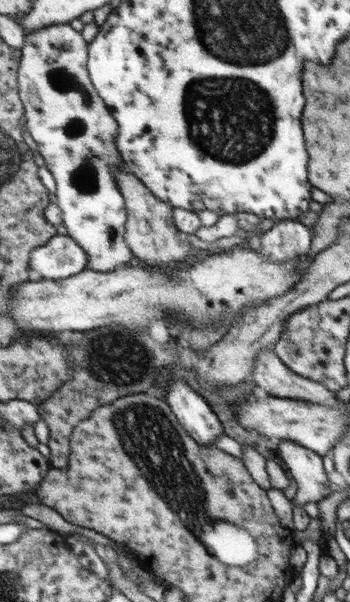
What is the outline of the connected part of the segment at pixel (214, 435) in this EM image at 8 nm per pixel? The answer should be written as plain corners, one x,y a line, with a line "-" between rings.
182,379
169,384
165,393
170,408
186,432
198,444
212,447
220,438
220,434
224,433
224,428
218,416
210,410
208,402
202,396
198,396
186,382
182,382

